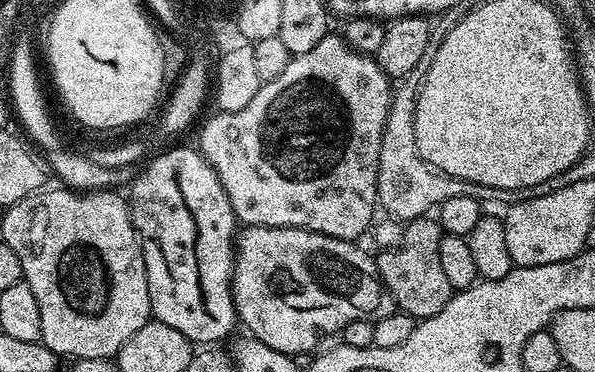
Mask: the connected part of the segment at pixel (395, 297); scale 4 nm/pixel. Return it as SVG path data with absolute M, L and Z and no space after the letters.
M426 214L417 220L408 221L404 227L403 244L397 249L386 251L387 266L381 262L377 269L382 284L398 309L418 321L423 321L428 316L439 314L453 297L455 289L451 282L447 282L443 262L439 262L439 242L443 235L440 223L432 215Z

